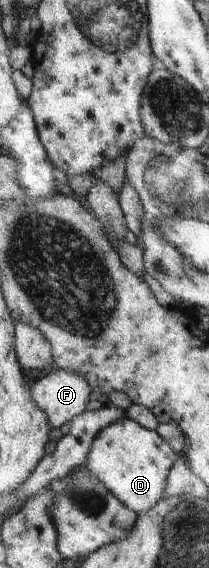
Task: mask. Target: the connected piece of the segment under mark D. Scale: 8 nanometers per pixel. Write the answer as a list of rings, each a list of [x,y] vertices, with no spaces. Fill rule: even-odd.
[[[130,417],[124,418],[110,427],[106,427],[94,441],[88,463],[83,465],[81,469],[90,471],[92,477],[98,477],[120,501],[124,501],[130,509],[134,509],[138,515],[149,512],[150,509],[157,507],[160,500],[167,496],[167,489],[169,488],[169,477],[176,465],[180,461],[180,453],[176,453],[170,443],[158,433],[154,428],[147,428],[138,421]]]

